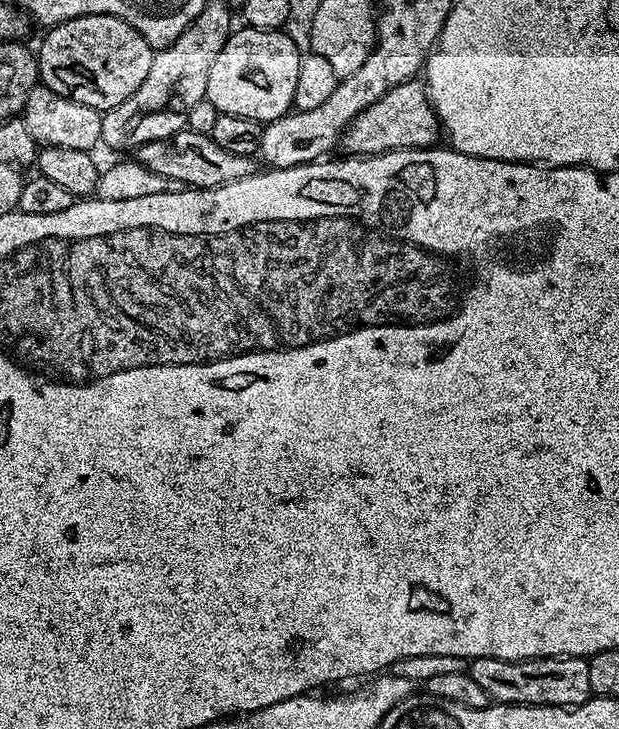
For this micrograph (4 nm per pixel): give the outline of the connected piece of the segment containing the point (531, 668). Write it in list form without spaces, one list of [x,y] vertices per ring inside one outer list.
[[[478,656],[469,663],[467,671],[470,678],[486,690],[489,701],[497,704],[577,708],[593,699],[590,666],[582,656],[543,656],[537,660],[499,660]]]

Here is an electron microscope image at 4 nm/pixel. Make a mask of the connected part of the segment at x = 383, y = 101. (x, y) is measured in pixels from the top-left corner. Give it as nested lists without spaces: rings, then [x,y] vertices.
[[[413,78],[394,86],[378,102],[374,102],[350,126],[342,137],[342,148],[348,156],[377,156],[403,148],[430,148],[441,139],[442,129],[432,104],[428,101],[427,87]]]

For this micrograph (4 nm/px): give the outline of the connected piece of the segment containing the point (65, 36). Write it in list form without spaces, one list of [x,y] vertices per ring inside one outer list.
[[[90,14],[70,18],[65,24],[53,24],[47,29],[44,41],[38,49],[39,83],[45,88],[54,90],[54,94],[62,94],[62,98],[70,98],[74,102],[82,102],[82,106],[97,108],[101,114],[108,112],[114,106],[126,102],[142,82],[146,82],[146,74],[150,74],[150,62],[154,50],[122,18],[106,14]]]

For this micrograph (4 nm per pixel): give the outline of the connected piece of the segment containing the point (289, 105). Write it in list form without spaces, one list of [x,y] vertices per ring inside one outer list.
[[[240,26],[218,50],[206,78],[206,99],[220,115],[234,114],[267,122],[282,118],[294,108],[294,86],[298,86],[299,48],[284,30],[258,30]]]

